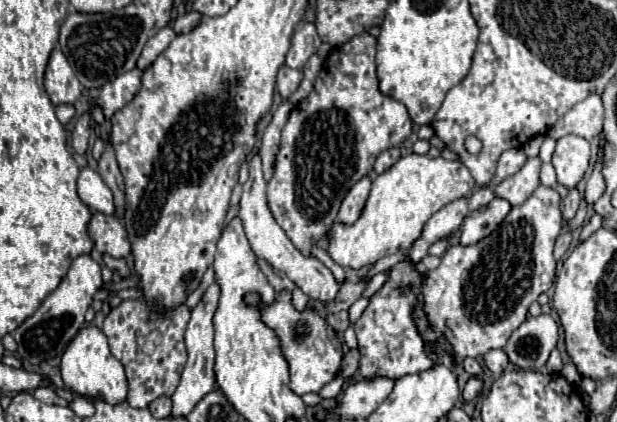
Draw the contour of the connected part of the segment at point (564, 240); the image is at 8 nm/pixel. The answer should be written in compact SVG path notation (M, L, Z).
M568 230L568 232L562 232L562 234L558 236L556 248L554 248L554 258L556 258L556 260L560 260L560 258L566 254L570 242L572 242L572 232L570 232L570 230Z

